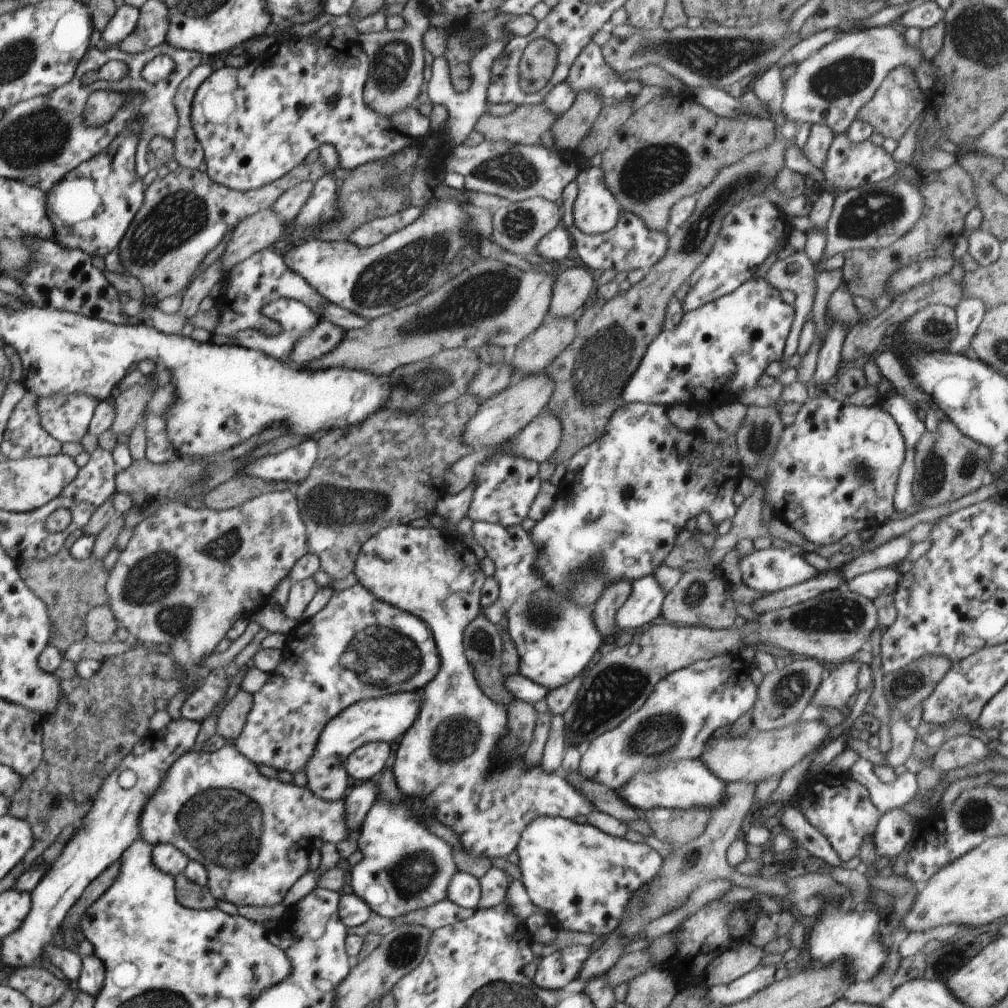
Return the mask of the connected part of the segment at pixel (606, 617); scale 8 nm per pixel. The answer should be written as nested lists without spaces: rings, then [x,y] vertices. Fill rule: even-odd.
[[[616,580],[614,584],[610,584],[604,590],[600,600],[597,600],[592,608],[596,628],[607,643],[612,640],[616,626],[616,614],[624,606],[624,602],[628,600],[629,594],[632,594],[630,582],[628,580]]]

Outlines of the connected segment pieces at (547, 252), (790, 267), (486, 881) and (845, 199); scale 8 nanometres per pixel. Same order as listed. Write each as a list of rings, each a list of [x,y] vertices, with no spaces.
[[[562,226],[556,227],[548,234],[544,235],[538,246],[536,253],[543,259],[556,264],[566,264],[570,259],[570,252],[574,243],[568,230],[564,230]]]
[[[797,252],[773,263],[766,274],[766,282],[776,290],[792,290],[796,296],[794,320],[786,338],[784,356],[781,363],[785,366],[796,354],[801,330],[812,313],[814,295],[816,294],[816,272],[814,265],[805,252]]]
[[[497,867],[489,869],[482,878],[479,879],[481,886],[481,896],[476,904],[477,910],[488,910],[496,908],[498,904],[505,902],[506,891],[512,882],[509,874]]]
[[[921,174],[913,178],[887,178],[886,180],[865,184],[835,196],[827,232],[824,261],[830,256],[856,249],[880,249],[890,246],[916,226],[924,210],[924,196],[918,188]]]

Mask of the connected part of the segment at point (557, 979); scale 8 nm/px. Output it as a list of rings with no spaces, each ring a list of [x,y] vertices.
[[[572,945],[559,951],[548,951],[538,959],[534,984],[546,990],[565,989],[580,974],[590,947]]]

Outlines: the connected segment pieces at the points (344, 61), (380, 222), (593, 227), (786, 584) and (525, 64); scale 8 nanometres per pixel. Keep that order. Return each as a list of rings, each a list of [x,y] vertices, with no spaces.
[[[289,36],[276,40],[258,56],[250,57],[243,68],[217,63],[212,78],[207,78],[200,94],[195,94],[196,110],[191,110],[192,128],[199,141],[204,142],[203,153],[208,154],[206,172],[217,183],[248,192],[282,178],[302,164],[312,150],[326,143],[336,147],[338,164],[343,169],[355,169],[369,162],[392,162],[400,150],[419,144],[432,130],[430,118],[420,113],[418,104],[384,116],[364,102],[364,85],[369,73],[365,52],[356,40],[342,42],[330,37],[323,41]]]
[[[410,206],[402,212],[374,219],[364,223],[360,228],[352,231],[348,241],[354,242],[359,247],[369,247],[384,240],[388,235],[394,234],[397,230],[411,225],[417,218],[420,218],[424,208],[422,206]]]
[[[600,167],[583,168],[575,181],[578,194],[573,206],[575,225],[584,234],[604,234],[616,226],[622,208],[604,186]]]
[[[770,547],[766,550],[754,549],[754,552],[750,552],[748,556],[741,556],[741,558],[739,558],[738,566],[742,573],[742,582],[749,588],[762,593],[775,593],[790,588],[791,586],[802,584],[802,582],[806,582],[806,580],[810,580],[810,578],[814,578],[814,576],[818,576],[818,574],[824,574],[824,571],[820,572],[814,566],[804,561],[804,559],[791,548]]]
[[[539,38],[526,46],[520,62],[519,82],[525,91],[542,90],[548,84],[556,66],[558,48],[550,40]]]

